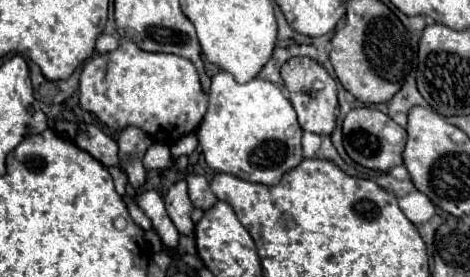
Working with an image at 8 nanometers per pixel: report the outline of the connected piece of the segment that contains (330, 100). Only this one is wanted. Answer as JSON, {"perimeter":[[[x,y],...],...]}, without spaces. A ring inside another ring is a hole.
{"perimeter":[[[295,56],[289,58],[283,66],[281,66],[281,78],[285,82],[285,88],[289,92],[289,102],[293,104],[297,118],[299,118],[299,126],[305,132],[315,132],[315,134],[325,134],[329,136],[335,128],[335,110],[337,110],[337,82],[333,80],[333,76],[313,58],[307,56]],[[321,82],[323,86],[317,88],[315,84]]]}

